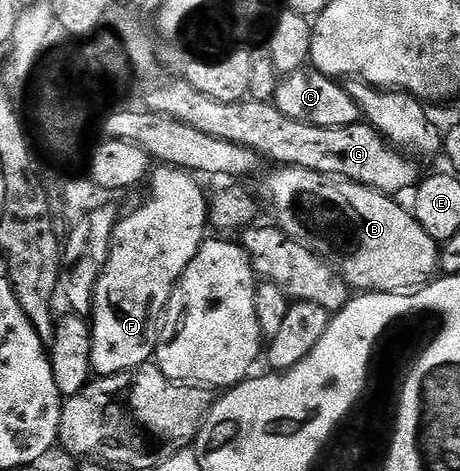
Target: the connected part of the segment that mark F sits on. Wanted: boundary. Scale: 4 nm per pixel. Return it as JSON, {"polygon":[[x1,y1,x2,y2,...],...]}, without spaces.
{"polygon":[[156,167,150,173,151,189,143,204,128,216,118,217,111,253,97,282,89,317,91,370,96,377,142,368,154,357,159,326,175,284,209,236,209,196,198,182,181,168]]}

